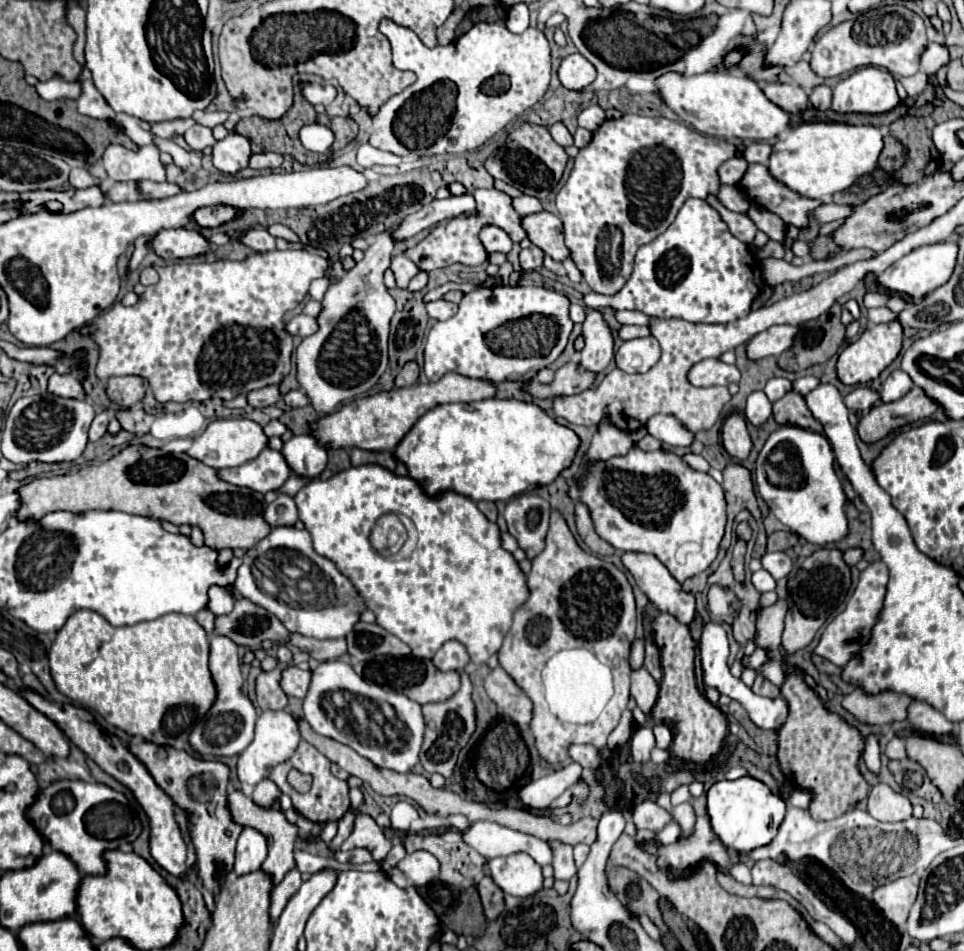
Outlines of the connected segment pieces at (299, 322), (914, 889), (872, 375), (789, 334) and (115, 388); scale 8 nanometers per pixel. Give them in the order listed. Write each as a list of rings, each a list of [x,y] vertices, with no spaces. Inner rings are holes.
[[[296,315],[296,317],[292,317],[292,319],[286,323],[286,331],[288,331],[290,335],[306,337],[306,335],[312,335],[316,329],[318,329],[316,319],[314,319],[314,317],[308,317],[308,315]]]
[[[910,875],[874,889],[872,899],[882,909],[884,917],[892,921],[896,927],[900,927],[908,919],[908,911],[916,899],[916,893],[918,893],[918,877]]]
[[[900,321],[880,323],[862,333],[862,337],[854,343],[850,343],[838,357],[838,379],[844,385],[862,385],[872,379],[876,379],[900,353],[902,348],[902,325]]]
[[[774,325],[774,327],[754,335],[748,341],[746,357],[750,361],[758,361],[758,359],[770,357],[770,355],[778,357],[780,353],[790,349],[796,333],[798,333],[798,327],[794,327],[794,325]]]
[[[110,377],[106,393],[112,403],[116,403],[120,409],[128,409],[130,405],[142,401],[146,393],[146,381],[142,377]]]

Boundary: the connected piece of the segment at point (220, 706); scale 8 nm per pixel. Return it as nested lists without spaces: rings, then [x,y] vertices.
[[[210,635],[210,673],[214,677],[214,685],[218,689],[218,697],[206,713],[206,723],[198,723],[190,733],[190,747],[202,755],[202,759],[216,759],[216,757],[232,757],[240,755],[254,737],[256,725],[256,709],[254,703],[242,693],[244,679],[241,673],[238,645],[232,643],[228,637]]]

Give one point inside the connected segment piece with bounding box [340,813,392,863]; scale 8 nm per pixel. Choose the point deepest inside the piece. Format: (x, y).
(367, 834)

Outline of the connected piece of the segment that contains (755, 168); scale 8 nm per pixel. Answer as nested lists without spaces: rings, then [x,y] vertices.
[[[748,165],[742,181],[738,183],[748,197],[753,197],[764,209],[780,215],[784,223],[792,223],[796,227],[808,225],[808,213],[822,205],[822,201],[806,199],[780,181],[776,181],[766,165]]]

